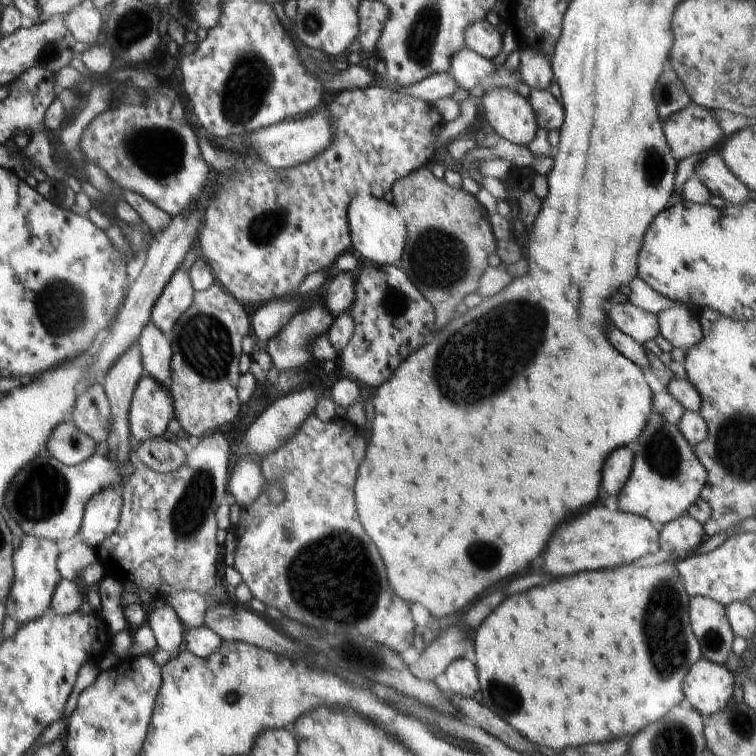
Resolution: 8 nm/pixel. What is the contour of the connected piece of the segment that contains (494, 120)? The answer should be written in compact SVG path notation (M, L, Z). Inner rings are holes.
M492 88L482 96L482 110L490 126L518 146L528 146L539 126L528 99L510 88Z

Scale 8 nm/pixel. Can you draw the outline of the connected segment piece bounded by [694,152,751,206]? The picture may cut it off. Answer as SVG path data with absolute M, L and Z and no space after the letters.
M711 152L695 166L694 172L698 180L708 188L714 196L720 196L726 203L744 204L750 199L750 189L744 186L734 173L726 166L723 158L716 152Z

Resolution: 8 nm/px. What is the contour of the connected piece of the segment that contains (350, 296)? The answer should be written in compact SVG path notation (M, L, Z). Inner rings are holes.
M350 271L336 273L326 284L326 308L334 318L344 314L352 306L355 297L354 278Z

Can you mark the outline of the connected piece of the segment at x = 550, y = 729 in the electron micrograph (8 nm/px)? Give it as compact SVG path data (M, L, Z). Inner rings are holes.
M676 558L657 563L653 566L636 566L634 563L612 570L598 572L580 572L574 576L558 578L548 582L546 586L530 588L522 594L508 596L490 616L480 624L474 633L474 650L476 668L479 678L481 703L506 720L516 732L538 746L548 748L568 748L568 746L584 746L590 742L612 742L622 736L634 736L648 724L664 718L670 709L684 700L682 684L690 670L690 666L701 657L701 648L697 636L690 626L688 605L689 596L682 586L682 580L676 572Z

